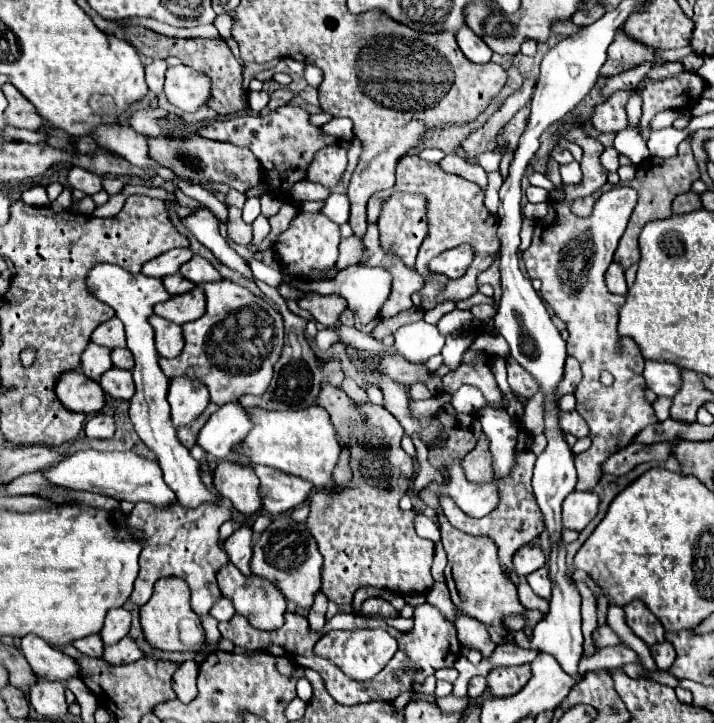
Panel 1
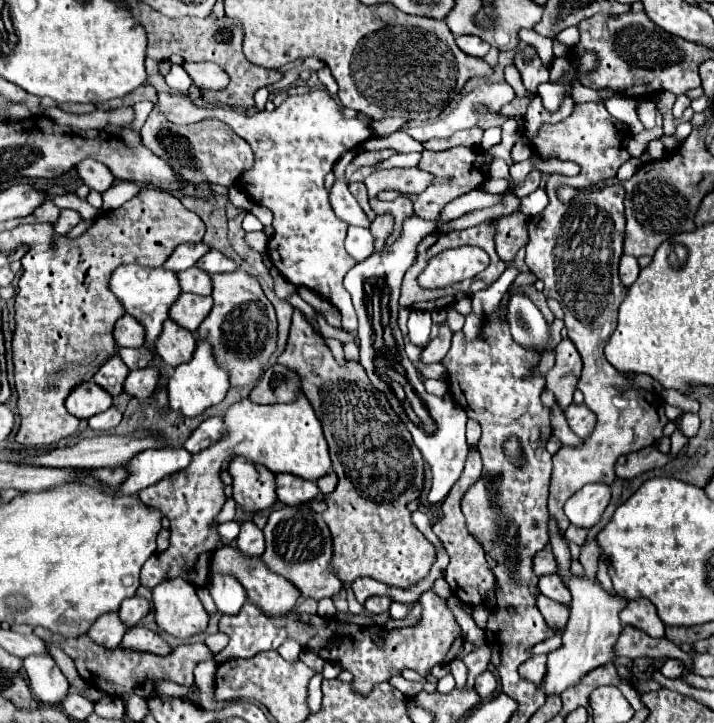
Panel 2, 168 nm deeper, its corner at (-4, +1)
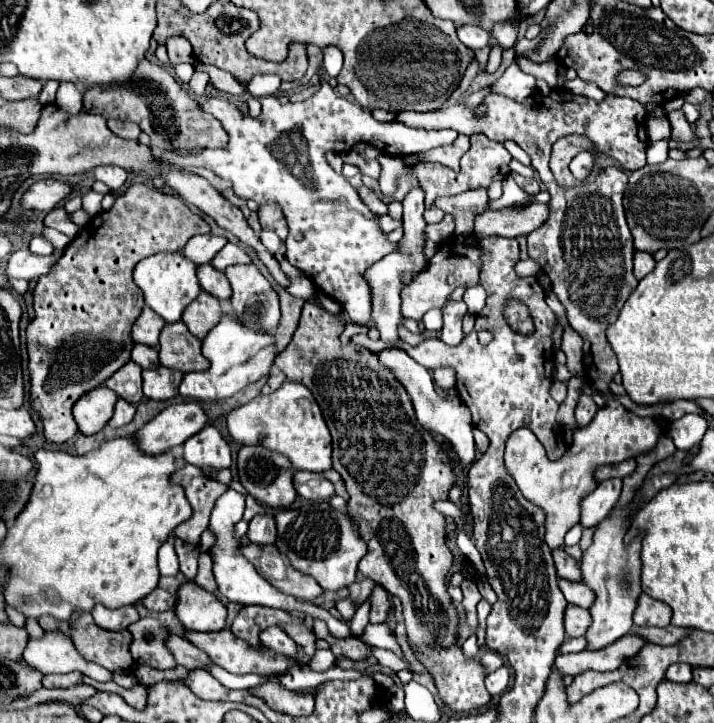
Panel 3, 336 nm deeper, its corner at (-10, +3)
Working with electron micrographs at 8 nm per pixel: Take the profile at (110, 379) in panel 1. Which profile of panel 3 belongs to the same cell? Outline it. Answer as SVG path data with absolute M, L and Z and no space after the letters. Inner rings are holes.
M159 365L157 369L143 371L143 395L147 399L171 399L177 395L177 387L183 379L181 371Z

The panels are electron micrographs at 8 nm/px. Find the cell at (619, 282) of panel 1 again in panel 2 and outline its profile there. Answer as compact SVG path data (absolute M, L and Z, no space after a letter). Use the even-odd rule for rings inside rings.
M623 255L621 257L621 265L619 265L619 275L621 275L621 281L625 283L625 287L629 287L637 275L639 275L639 263L637 263L637 257L631 257L631 255Z

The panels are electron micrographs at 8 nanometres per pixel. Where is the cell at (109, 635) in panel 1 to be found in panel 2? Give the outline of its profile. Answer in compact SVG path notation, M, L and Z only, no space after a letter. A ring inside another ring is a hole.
M129 597L125 599L125 603L121 603L119 609L119 617L127 627L135 627L151 609L151 603L147 599L141 597Z

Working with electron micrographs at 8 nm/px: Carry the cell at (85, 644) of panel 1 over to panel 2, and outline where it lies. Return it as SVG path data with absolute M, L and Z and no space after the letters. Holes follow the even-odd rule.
M109 613L109 615L101 615L101 619L97 619L97 623L91 625L89 637L103 647L117 647L123 639L125 631L129 631L129 627L125 627L125 623L121 623L119 615Z

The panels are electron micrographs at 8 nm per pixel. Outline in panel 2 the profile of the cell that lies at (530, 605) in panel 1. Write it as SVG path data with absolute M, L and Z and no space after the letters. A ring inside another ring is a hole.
M539 595L537 597L537 607L539 611L543 613L547 625L553 629L553 631L559 631L563 633L565 625L567 625L567 619L569 619L569 607L553 601L553 599L547 599L545 595Z

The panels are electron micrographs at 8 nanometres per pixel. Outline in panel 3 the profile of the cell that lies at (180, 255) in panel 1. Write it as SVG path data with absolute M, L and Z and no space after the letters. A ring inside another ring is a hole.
M195 235L189 239L189 243L183 247L183 255L193 261L195 265L203 265L209 263L215 253L219 249L223 249L227 243L225 237L217 237L217 235Z

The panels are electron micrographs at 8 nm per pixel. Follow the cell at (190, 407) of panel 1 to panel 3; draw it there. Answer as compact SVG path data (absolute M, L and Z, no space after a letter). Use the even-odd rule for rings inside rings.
M227 313L203 339L203 357L211 363L207 371L191 371L179 385L179 395L195 401L221 401L233 397L247 383L253 383L269 373L275 359L275 339L271 333L259 333L243 327Z

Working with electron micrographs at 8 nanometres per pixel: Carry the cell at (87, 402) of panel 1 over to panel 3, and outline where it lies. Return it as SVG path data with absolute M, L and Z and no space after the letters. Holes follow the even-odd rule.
M105 385L95 387L87 395L79 397L77 403L73 405L73 417L79 425L79 431L83 435L93 435L101 431L111 419L113 407L115 407L115 393Z

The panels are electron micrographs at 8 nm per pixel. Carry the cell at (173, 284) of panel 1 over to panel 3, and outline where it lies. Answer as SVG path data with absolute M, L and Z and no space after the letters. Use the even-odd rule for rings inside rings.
M199 265L197 267L197 279L203 291L215 295L217 299L229 299L231 297L231 285L223 271L213 269L211 265Z

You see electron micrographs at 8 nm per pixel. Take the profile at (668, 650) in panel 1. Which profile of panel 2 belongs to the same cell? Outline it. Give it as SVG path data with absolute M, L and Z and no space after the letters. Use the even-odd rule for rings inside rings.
M669 659L669 661L661 667L661 673L663 673L663 677L667 677L667 679L679 679L679 677L683 677L683 671L685 671L685 667L683 667L683 663L679 663L677 659Z

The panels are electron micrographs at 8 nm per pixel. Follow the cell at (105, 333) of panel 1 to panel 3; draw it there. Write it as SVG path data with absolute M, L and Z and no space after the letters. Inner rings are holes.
M145 307L141 311L141 315L137 317L137 321L133 323L131 337L135 343L157 347L159 345L159 329L163 329L163 325L165 325L165 321L155 311Z

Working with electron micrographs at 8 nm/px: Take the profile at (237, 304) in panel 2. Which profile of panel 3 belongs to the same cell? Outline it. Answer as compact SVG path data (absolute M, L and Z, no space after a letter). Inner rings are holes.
M253 263L227 267L225 275L227 275L231 289L233 289L233 295L229 299L231 313L235 313L235 317L241 321L243 327L257 329L257 331L263 331L263 333L273 333L279 325L281 313L279 313L279 297L273 291L271 283L261 275L261 271Z

